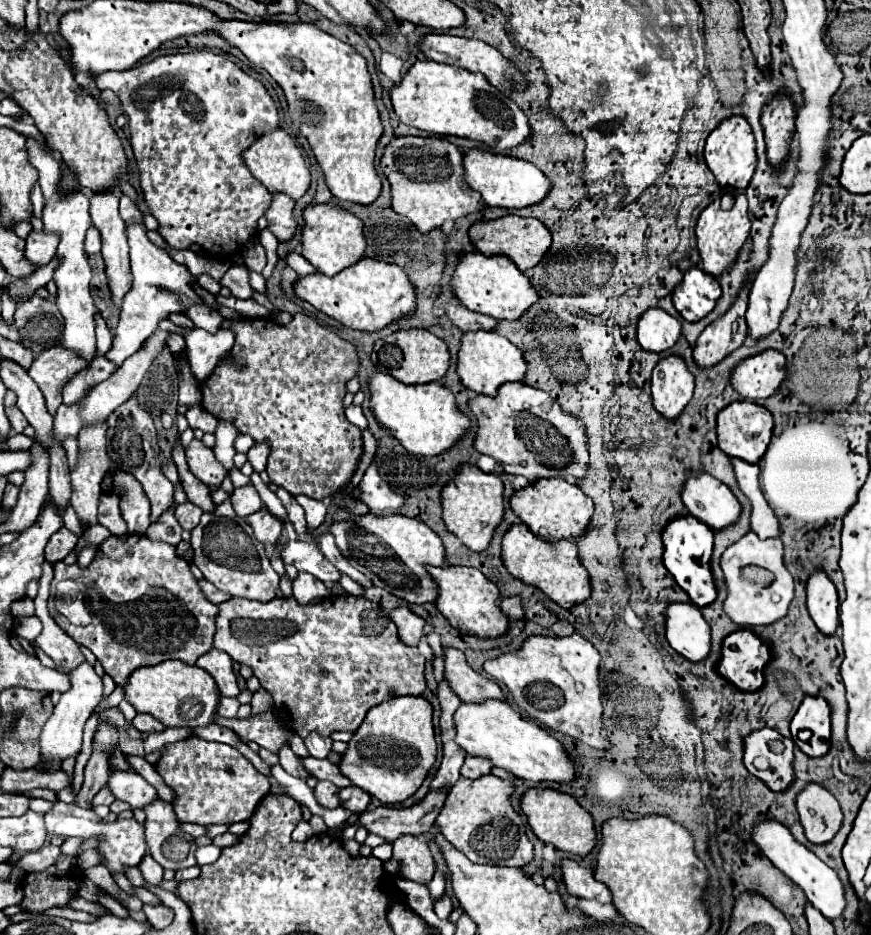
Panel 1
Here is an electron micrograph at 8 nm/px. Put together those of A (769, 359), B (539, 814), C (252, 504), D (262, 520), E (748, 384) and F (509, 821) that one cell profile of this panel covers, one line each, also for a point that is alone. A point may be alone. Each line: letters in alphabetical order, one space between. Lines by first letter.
A E
B
C
D
F

